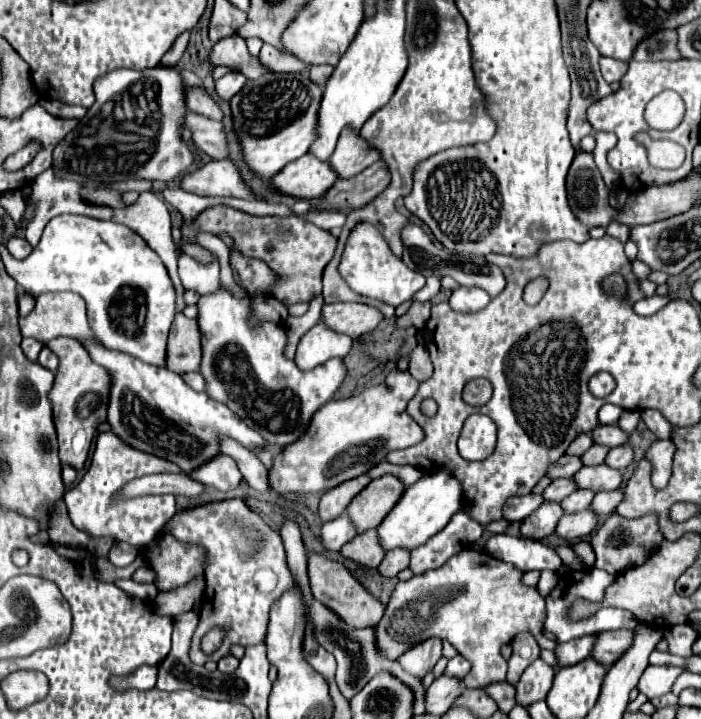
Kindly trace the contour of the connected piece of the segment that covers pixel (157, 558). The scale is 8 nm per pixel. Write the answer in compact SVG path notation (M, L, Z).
M161 535L147 547L149 565L155 569L155 585L169 591L203 575L203 551L199 547L183 547L173 535Z

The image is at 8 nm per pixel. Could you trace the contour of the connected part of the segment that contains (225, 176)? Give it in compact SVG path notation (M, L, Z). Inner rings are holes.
M209 161L205 163L201 169L189 173L183 181L181 181L181 187L189 193L195 193L195 195L201 195L201 197L237 197L237 199L243 199L243 201L265 201L263 197L259 197L251 185L247 181L243 181L241 177L241 171L237 169L237 165L233 161Z

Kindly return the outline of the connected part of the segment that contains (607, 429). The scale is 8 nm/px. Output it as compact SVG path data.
M599 425L591 437L595 443L603 443L605 447L619 447L629 441L629 433L625 433L619 425Z

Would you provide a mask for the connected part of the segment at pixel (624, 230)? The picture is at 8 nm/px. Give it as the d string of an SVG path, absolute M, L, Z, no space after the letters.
M611 221L609 223L609 227L607 227L607 235L611 235L611 237L617 237L621 243L625 243L627 239L629 239L629 235L631 235L631 227L629 225L625 225L625 223L619 223L619 221Z

